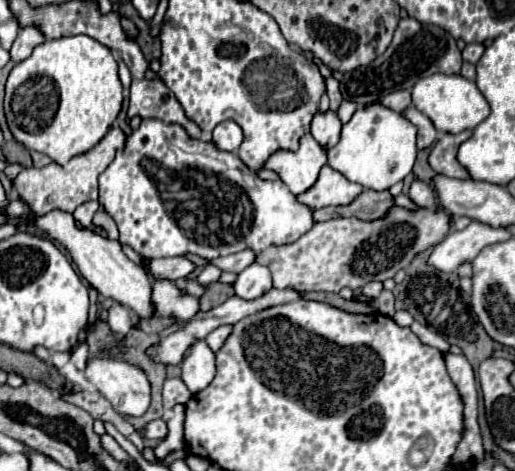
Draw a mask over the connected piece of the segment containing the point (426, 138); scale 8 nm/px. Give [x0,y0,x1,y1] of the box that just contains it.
[404,106,438,150]

